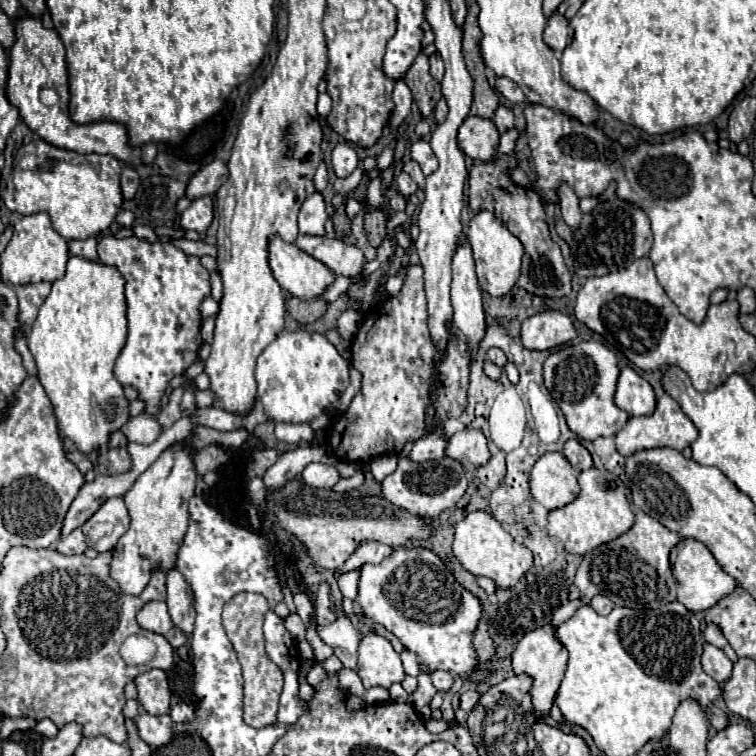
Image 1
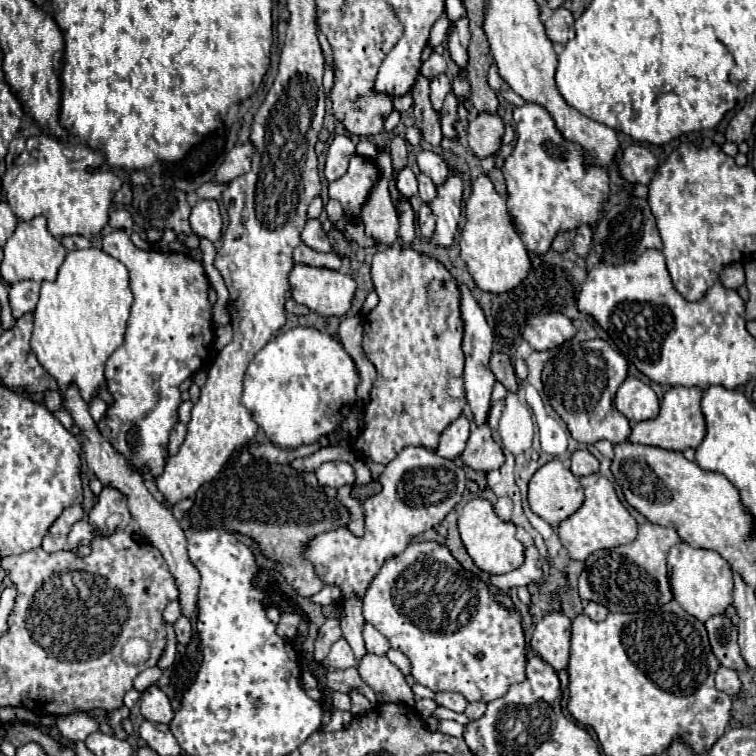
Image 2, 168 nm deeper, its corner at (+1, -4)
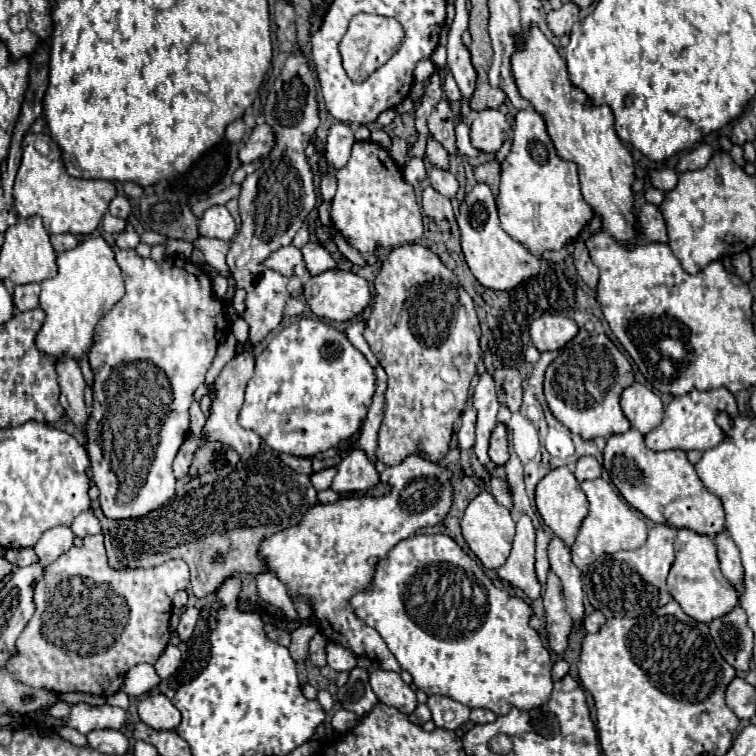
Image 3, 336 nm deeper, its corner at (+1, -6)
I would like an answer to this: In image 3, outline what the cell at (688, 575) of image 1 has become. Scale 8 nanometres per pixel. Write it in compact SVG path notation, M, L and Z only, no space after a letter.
M680 528L674 540L674 548L676 548L676 560L668 574L668 592L684 608L684 612L688 612L688 616L692 616L694 620L706 624L732 612L732 608L738 604L738 594L736 588L720 572L714 540L708 534L698 534L694 530Z

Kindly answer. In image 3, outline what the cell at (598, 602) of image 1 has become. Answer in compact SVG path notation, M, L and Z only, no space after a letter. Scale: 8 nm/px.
M594 612L594 614L590 614L590 616L586 616L584 618L584 628L586 628L586 632L598 632L600 628L602 628L602 624L606 622L606 618L604 618L604 614L602 612Z

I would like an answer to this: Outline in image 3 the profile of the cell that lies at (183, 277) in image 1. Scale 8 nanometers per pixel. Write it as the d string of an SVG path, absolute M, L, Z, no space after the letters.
M114 248L114 254L126 282L126 294L94 330L94 344L88 350L94 372L94 404L84 434L92 480L100 490L100 508L108 518L120 520L146 516L174 496L172 460L190 432L188 410L194 402L194 390L204 382L216 356L216 332L220 332L216 314L224 314L224 302L214 296L208 274L190 260L168 256L158 264L152 258L140 258L134 250Z

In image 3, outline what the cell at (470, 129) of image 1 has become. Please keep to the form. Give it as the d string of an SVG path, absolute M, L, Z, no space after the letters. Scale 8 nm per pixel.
M482 110L470 122L470 140L482 150L494 154L508 138L512 126L500 110Z

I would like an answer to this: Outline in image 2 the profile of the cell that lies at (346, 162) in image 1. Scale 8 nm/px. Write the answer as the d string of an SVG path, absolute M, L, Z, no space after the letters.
M336 136L332 144L328 146L328 158L324 166L324 176L328 182L338 180L340 176L346 174L350 158L356 154L356 146L348 136Z

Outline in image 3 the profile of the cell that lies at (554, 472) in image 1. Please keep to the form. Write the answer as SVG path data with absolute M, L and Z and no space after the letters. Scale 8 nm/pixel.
M562 466L562 468L554 468L550 470L542 480L540 484L536 486L536 506L538 506L538 512L544 520L546 526L550 526L550 530L564 540L566 546L572 546L574 540L576 540L576 534L582 526L582 520L586 518L588 514L588 500L578 484L578 480L574 478L574 474Z

